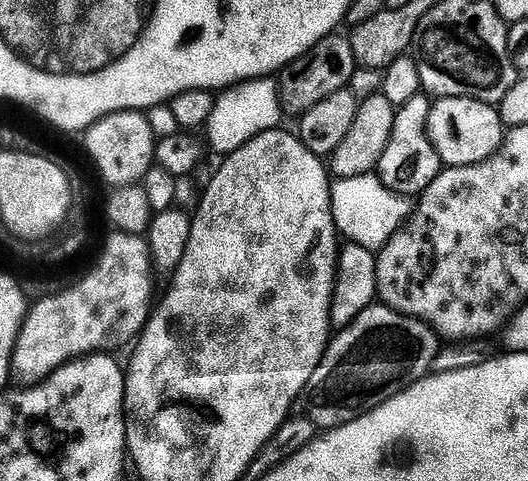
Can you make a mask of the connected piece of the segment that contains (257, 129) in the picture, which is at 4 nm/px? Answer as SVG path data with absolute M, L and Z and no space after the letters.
M256 78L242 81L226 90L220 91L215 97L213 114L209 114L209 122L205 129L207 140L215 152L230 154L245 146L253 138L266 132L276 131L283 120L285 105L278 83L271 78Z

